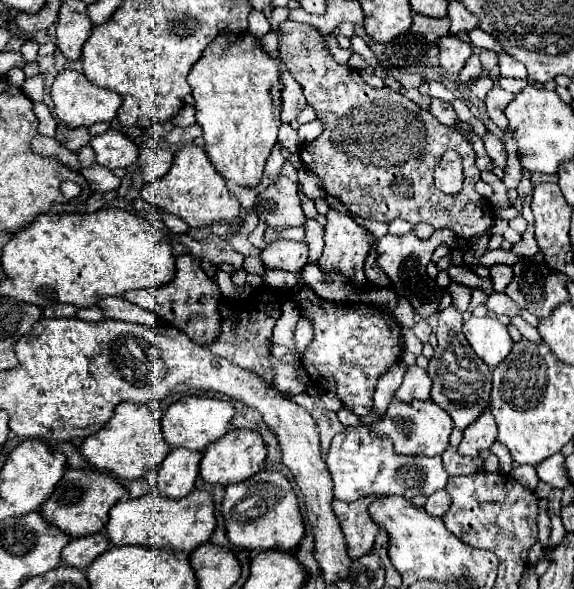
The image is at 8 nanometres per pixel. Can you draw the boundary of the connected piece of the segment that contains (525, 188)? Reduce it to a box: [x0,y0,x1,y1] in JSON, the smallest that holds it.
[518,170,533,200]

